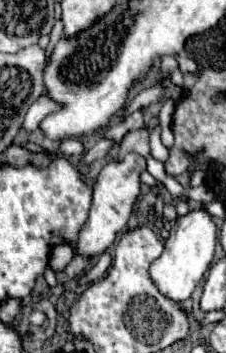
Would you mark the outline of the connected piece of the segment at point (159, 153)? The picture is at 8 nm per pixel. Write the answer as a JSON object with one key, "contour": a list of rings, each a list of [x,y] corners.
{"contour":[[[155,125],[153,129],[149,129],[149,145],[151,145],[151,155],[155,157],[155,159],[159,159],[159,161],[167,161],[167,157],[169,157],[169,149],[165,149],[163,147],[163,143],[161,143],[161,139],[159,139],[159,135],[161,135],[161,125]]]}

